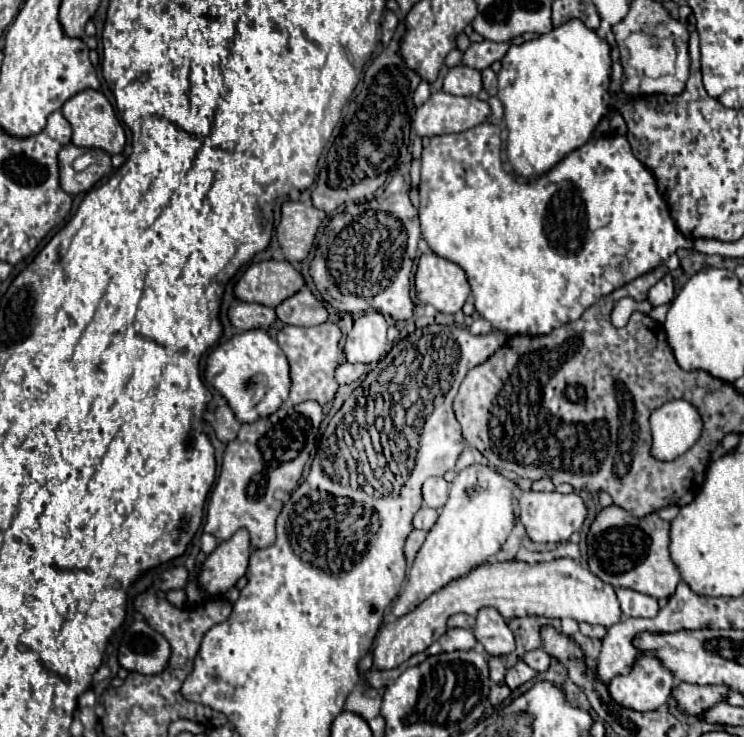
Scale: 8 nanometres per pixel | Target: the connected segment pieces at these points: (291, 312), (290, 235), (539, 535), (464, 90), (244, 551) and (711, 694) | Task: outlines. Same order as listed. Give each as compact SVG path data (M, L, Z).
M306 286L294 296L286 298L282 304L278 304L276 314L284 324L294 326L316 326L328 320L328 312Z
M302 202L282 204L276 236L288 262L300 262L308 256L324 218L326 214L314 206L306 206Z
M522 492L518 498L518 520L524 524L530 540L540 544L562 544L572 532L578 532L586 518L586 506L578 494L560 492Z
M454 66L444 78L444 92L454 96L476 96L482 90L480 72L468 66Z
M238 530L230 540L220 542L202 562L198 584L214 596L224 594L244 576L250 552L250 534L246 534L246 530Z
M682 682L674 688L674 698L682 712L698 716L702 710L708 710L710 706L724 702L726 692L726 686L694 686Z

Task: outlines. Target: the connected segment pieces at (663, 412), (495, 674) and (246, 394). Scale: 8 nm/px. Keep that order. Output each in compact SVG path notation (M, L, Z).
M672 400L650 416L652 450L656 460L670 462L696 444L702 434L702 418L688 400Z
M488 656L488 666L490 666L490 678L498 684L504 684L504 674L506 674L504 660L500 656Z
M257 328L234 334L226 342L218 344L206 358L204 376L208 384L212 384L234 410L240 422L256 422L260 416L256 412L256 404L264 398L266 390L276 388L282 392L282 400L286 400L290 390L288 362L282 354L278 342L263 329Z

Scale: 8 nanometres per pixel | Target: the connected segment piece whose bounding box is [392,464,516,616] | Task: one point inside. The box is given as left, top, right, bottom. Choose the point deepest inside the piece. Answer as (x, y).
(473, 525)

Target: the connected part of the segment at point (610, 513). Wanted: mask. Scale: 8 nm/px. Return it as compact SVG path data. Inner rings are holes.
M616 504L598 512L588 530L588 566L606 584L614 588L630 588L654 598L674 594L680 574L670 558L670 524L656 512L636 518Z

